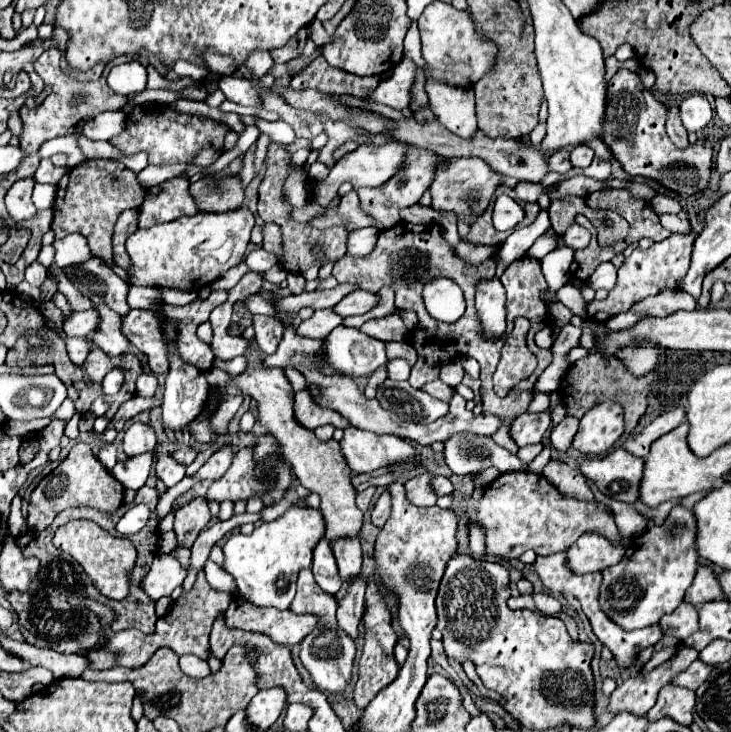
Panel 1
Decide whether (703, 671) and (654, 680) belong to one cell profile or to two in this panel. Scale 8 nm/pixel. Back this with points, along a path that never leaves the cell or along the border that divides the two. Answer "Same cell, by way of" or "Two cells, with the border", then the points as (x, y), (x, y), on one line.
Two cells, with the border (671, 682), (675, 675), (684, 671), (693, 661), (699, 658)

